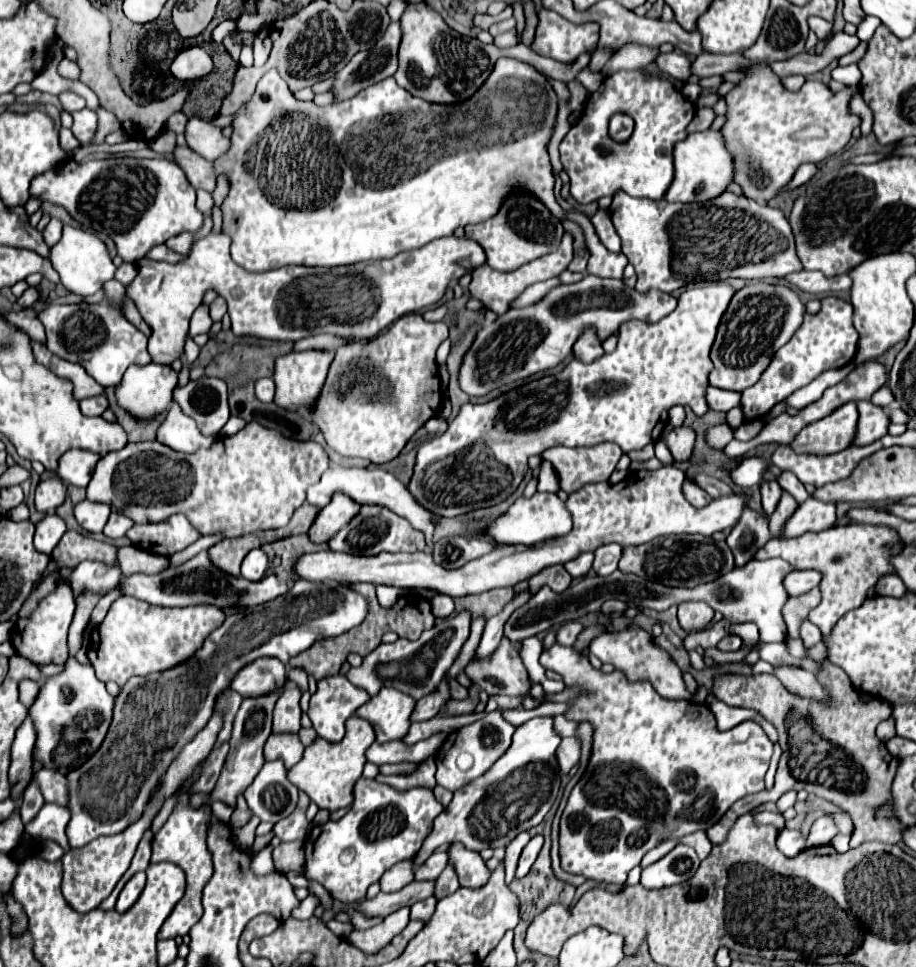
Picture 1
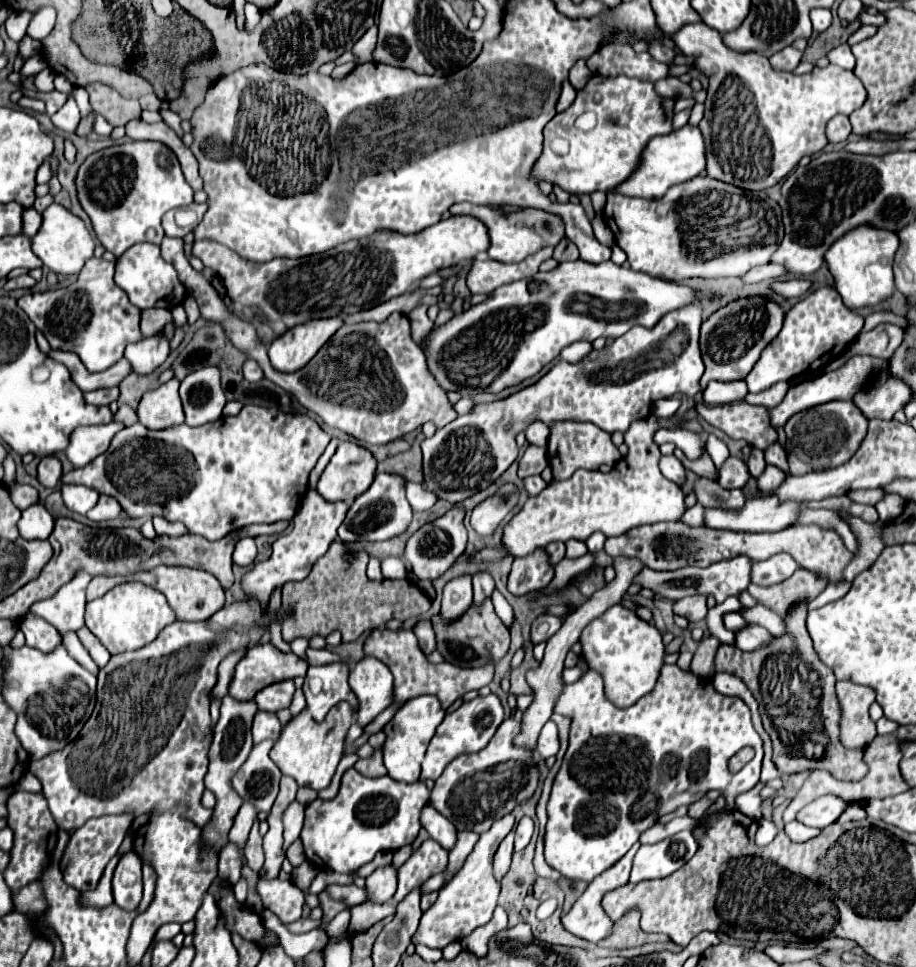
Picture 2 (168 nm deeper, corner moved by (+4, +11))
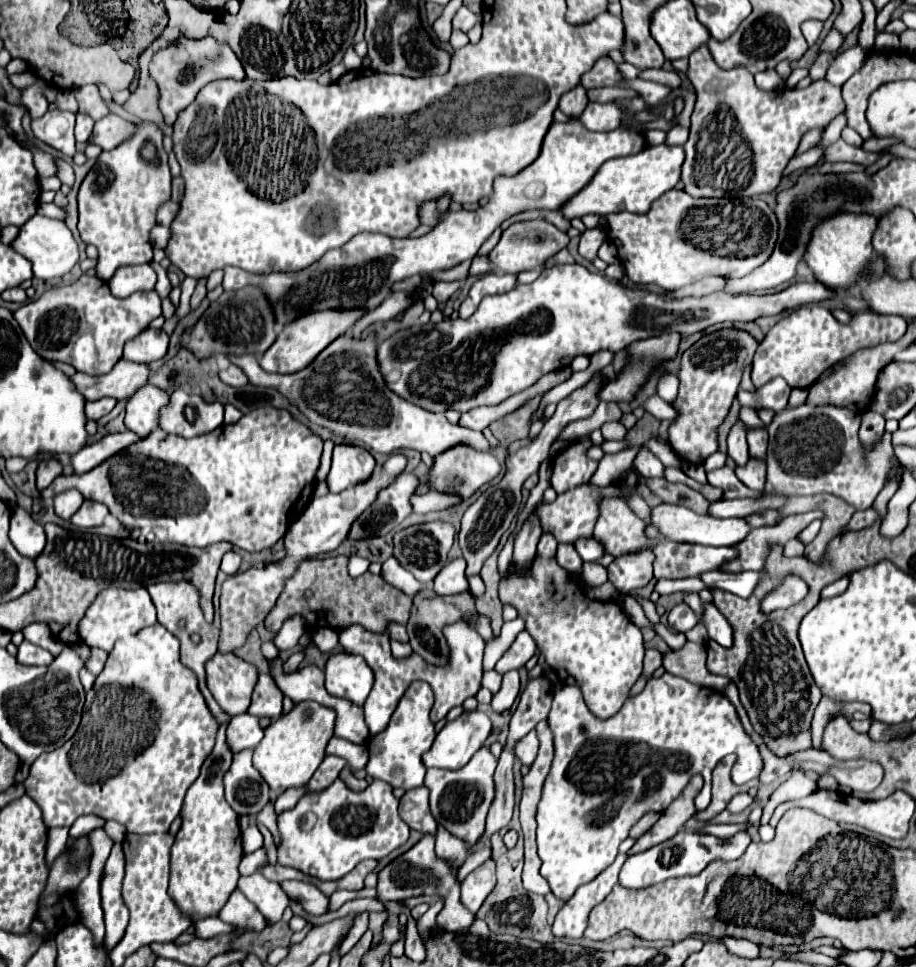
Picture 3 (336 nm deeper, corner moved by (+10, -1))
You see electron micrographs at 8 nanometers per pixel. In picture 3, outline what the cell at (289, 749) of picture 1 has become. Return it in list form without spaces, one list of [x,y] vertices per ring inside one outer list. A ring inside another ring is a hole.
[[[240,714],[234,716],[228,724],[228,744],[232,744],[232,752],[242,752],[246,748],[256,748],[264,736],[260,722],[256,716]]]

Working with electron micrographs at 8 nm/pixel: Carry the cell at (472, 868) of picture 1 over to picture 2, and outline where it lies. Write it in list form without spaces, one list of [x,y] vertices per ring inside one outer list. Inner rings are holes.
[[[430,802],[422,806],[422,826],[426,832],[446,850],[450,850],[456,842],[456,828],[450,824],[436,808],[430,808]]]

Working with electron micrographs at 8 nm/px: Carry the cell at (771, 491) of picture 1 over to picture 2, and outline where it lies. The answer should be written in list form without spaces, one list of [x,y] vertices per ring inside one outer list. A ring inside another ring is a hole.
[[[752,446],[750,458],[748,458],[748,470],[750,470],[750,474],[756,478],[756,476],[760,476],[760,474],[764,472],[764,468],[766,468],[766,462],[764,462],[764,452]]]

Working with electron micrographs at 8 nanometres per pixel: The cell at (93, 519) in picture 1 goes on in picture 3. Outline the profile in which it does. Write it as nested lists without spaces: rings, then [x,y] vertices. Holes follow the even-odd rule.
[[[62,492],[60,496],[54,498],[54,510],[60,518],[70,520],[78,512],[82,502],[84,502],[84,498],[80,496],[80,492]]]

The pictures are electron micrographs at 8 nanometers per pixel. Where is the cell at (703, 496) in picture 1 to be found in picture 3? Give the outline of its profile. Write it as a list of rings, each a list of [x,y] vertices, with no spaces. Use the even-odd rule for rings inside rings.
[[[642,448],[642,452],[636,456],[634,470],[642,478],[664,478],[664,466],[662,466],[662,462],[656,460],[656,456],[652,456],[652,452],[648,448]]]

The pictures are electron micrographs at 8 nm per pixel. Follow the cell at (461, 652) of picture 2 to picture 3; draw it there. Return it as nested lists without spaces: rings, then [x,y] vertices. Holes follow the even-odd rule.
[[[424,588],[418,596],[414,596],[412,620],[408,620],[408,624],[406,624],[412,650],[418,656],[422,656],[428,664],[446,666],[448,658],[450,658],[450,648],[442,634],[442,628],[448,624],[454,624],[454,622],[468,622],[474,616],[478,616],[478,610],[474,606],[474,596],[470,592],[464,592],[460,596],[436,596],[434,590]]]

